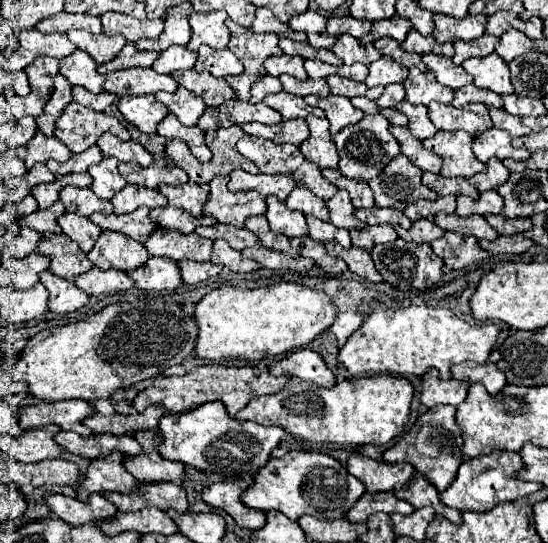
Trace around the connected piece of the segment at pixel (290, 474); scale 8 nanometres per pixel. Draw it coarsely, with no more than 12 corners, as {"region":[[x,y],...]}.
{"region":[[291,451],[243,493],[251,509],[341,519],[365,485],[337,459]]}

